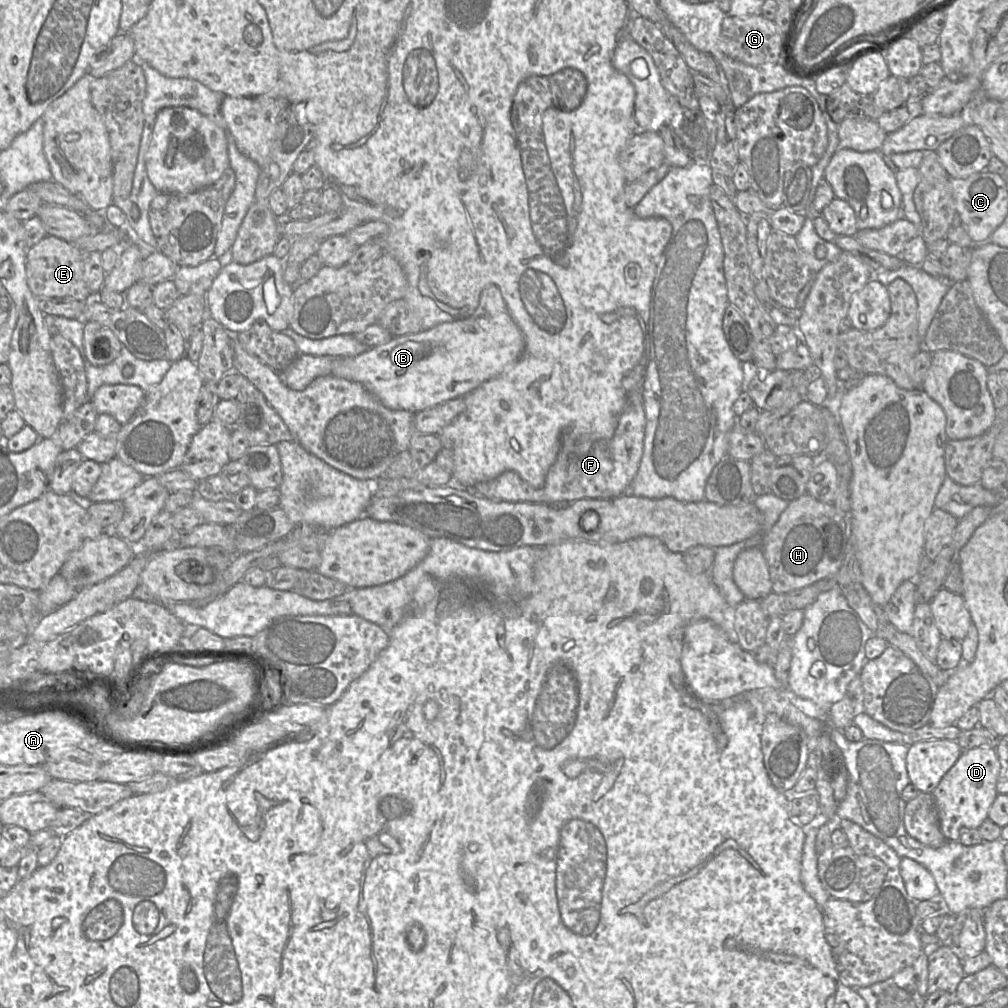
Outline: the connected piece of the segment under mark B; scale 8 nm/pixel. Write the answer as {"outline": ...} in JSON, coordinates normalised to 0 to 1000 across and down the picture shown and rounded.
{"outline":[[[484,283],[476,293],[474,305],[464,315],[392,333],[386,339],[354,353],[298,351],[277,369],[277,374],[286,385],[300,388],[313,375],[330,372],[358,380],[386,406],[413,410],[461,394],[509,362],[518,352],[520,344],[520,333],[507,314],[495,286]]]}

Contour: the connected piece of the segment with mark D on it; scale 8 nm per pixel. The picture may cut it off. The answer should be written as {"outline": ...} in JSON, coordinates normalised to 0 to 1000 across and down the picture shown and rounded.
{"outline":[[[969,741],[955,745],[924,787],[935,827],[939,834],[950,834],[955,823],[970,822],[990,789],[988,784],[992,756],[988,743]]]}

